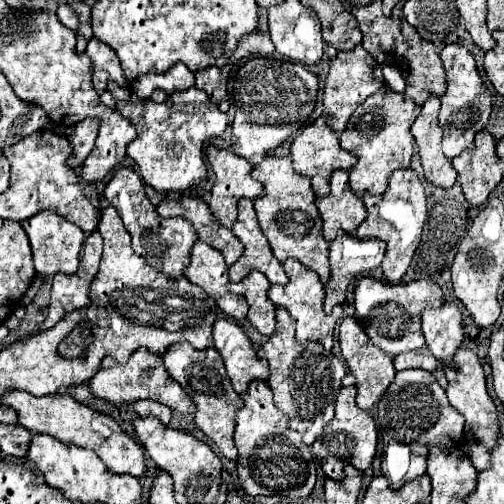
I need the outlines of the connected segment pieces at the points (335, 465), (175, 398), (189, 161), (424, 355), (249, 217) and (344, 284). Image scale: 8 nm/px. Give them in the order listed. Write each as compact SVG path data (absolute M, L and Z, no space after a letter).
M344 386L338 394L334 420L324 428L322 436L310 446L316 460L320 462L322 470L328 478L342 480L346 464L352 464L358 470L366 470L372 464L372 460L376 456L376 444L378 444L378 430L376 430L376 422L374 422L372 414L356 406L356 388Z
M144 348L136 350L136 354L132 354L132 358L126 364L102 366L98 370L98 374L88 382L88 386L92 388L94 396L104 398L116 406L122 402L134 402L134 400L150 398L150 400L166 404L168 408L178 410L182 414L194 414L194 410L196 410L192 398L188 398L188 394L180 388L180 384L176 380L172 380L172 376L162 366L162 358L152 354L150 350L144 350Z
M188 88L184 92L174 92L162 104L156 104L150 98L142 100L142 98L138 98L132 92L126 100L118 100L116 102L116 110L124 118L128 118L138 130L138 138L128 144L126 152L136 162L134 168L144 178L146 184L150 184L158 192L184 192L184 190L196 186L198 182L206 180L206 164L204 164L204 158L202 158L202 148L204 148L206 140L216 138L216 136L220 136L226 130L228 114L220 112L218 106L202 90Z
M428 346L420 348L420 350L412 350L406 354L398 354L394 358L394 366L396 370L408 370L408 368L420 368L426 370L430 374L434 374L438 378L438 384L442 388L446 388L446 376L444 376L444 368L436 362L436 358L432 358L432 352L428 350Z
M240 200L238 220L232 232L244 244L244 254L242 258L238 258L236 264L230 266L230 282L240 282L252 270L260 270L272 284L288 284L288 276L284 274L282 264L274 258L270 244L264 232L260 230L252 200Z
M340 230L340 234L330 242L332 274L330 274L330 280L328 280L328 286L326 286L326 304L324 304L326 314L330 314L336 304L342 304L346 300L346 290L348 290L352 280L360 278L362 274L368 274L370 270L374 270L382 264L384 252L386 252L384 242L380 242L380 240L358 240L354 234L344 234Z

